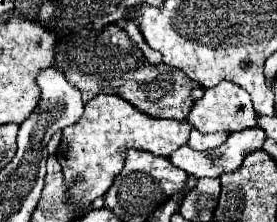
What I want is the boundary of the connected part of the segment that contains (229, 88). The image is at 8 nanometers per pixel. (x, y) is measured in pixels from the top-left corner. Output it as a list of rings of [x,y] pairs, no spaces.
[[[222,81],[216,87],[206,89],[204,97],[194,103],[194,107],[188,115],[188,121],[192,123],[192,127],[196,127],[202,133],[216,133],[216,131],[234,133],[234,131],[242,131],[246,127],[258,127],[256,119],[258,119],[258,115],[252,107],[250,95],[232,81]]]

